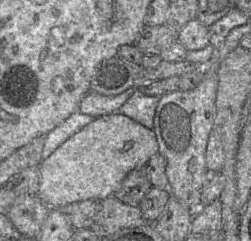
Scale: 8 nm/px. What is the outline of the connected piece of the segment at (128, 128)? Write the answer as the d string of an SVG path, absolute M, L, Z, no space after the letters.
M107 114L94 118L92 122L62 143L47 159L37 166L39 169L39 188L37 196L49 207L61 206L83 201L101 201L113 196L122 180L134 168L146 165L158 153L158 143L153 129L147 129L122 114Z

